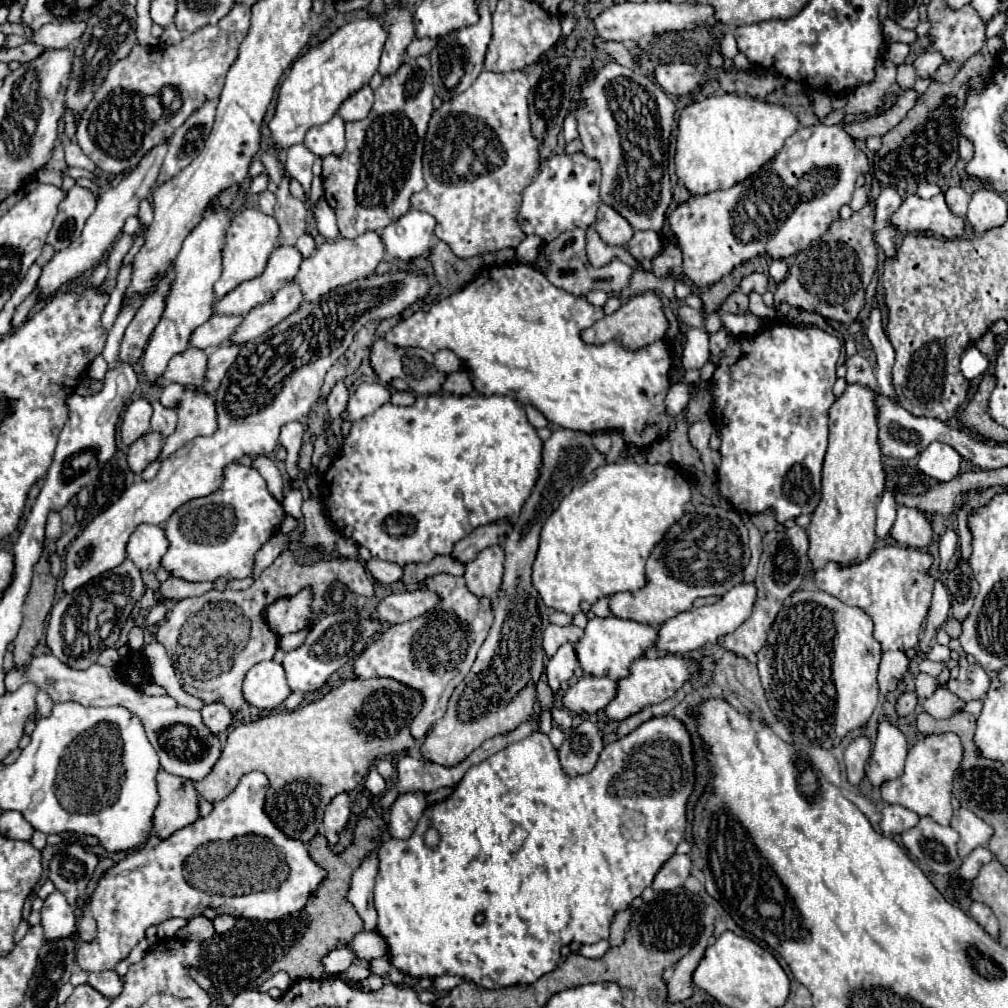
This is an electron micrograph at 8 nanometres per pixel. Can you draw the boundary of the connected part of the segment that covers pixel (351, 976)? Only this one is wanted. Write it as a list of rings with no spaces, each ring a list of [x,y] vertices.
[[[351,964],[345,972],[341,972],[339,978],[345,980],[345,982],[361,982],[361,980],[365,980],[369,974],[371,974],[369,968],[359,968],[359,966]]]

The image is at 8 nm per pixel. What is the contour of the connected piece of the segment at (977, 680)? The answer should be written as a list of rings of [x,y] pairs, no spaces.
[[[975,662],[975,664],[969,666],[969,678],[965,682],[961,682],[961,680],[949,680],[947,688],[953,694],[957,694],[959,698],[963,698],[965,702],[977,700],[977,698],[985,698],[985,694],[989,690],[989,676]]]

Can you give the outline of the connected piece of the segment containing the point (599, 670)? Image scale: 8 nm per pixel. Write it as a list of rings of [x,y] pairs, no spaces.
[[[589,618],[585,626],[585,634],[575,644],[577,662],[583,672],[593,676],[607,676],[611,680],[619,680],[629,674],[629,664],[637,660],[641,654],[645,654],[653,642],[657,640],[657,630],[647,624],[639,624],[633,620],[623,618]]]

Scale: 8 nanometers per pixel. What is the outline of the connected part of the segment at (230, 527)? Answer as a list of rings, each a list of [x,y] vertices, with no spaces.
[[[233,462],[225,466],[221,486],[213,494],[189,500],[171,514],[165,524],[169,550],[161,558],[161,566],[187,582],[245,578],[253,570],[255,554],[279,530],[283,516],[283,506],[271,496],[261,474]]]

